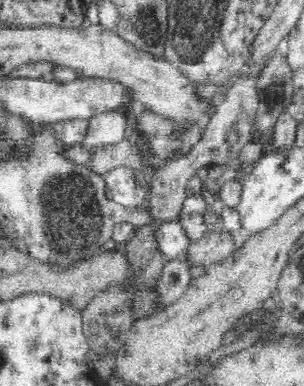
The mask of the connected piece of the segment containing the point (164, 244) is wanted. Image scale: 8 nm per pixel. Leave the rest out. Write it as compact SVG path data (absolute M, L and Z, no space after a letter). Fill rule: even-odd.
M179 221L160 223L155 236L160 251L166 255L169 260L187 256L191 240L188 238Z

